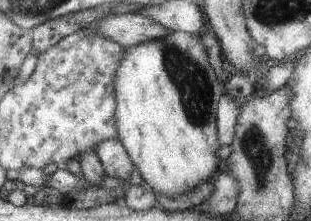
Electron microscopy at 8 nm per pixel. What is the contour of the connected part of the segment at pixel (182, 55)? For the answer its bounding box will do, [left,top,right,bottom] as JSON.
[114,31,223,198]

